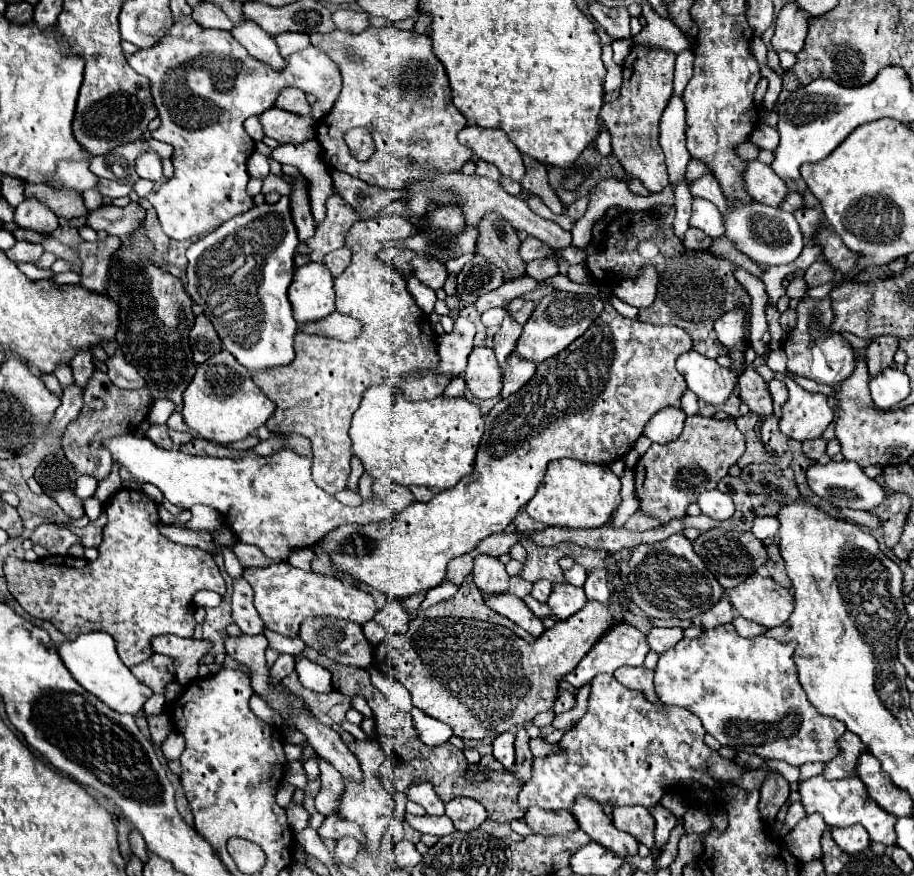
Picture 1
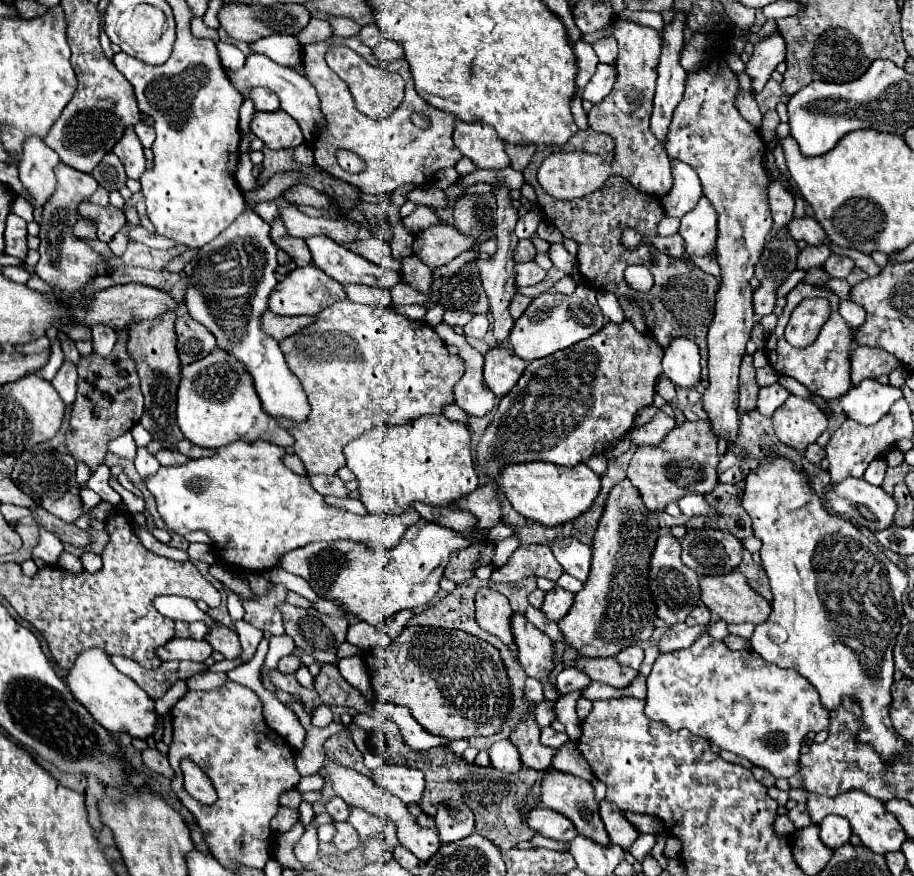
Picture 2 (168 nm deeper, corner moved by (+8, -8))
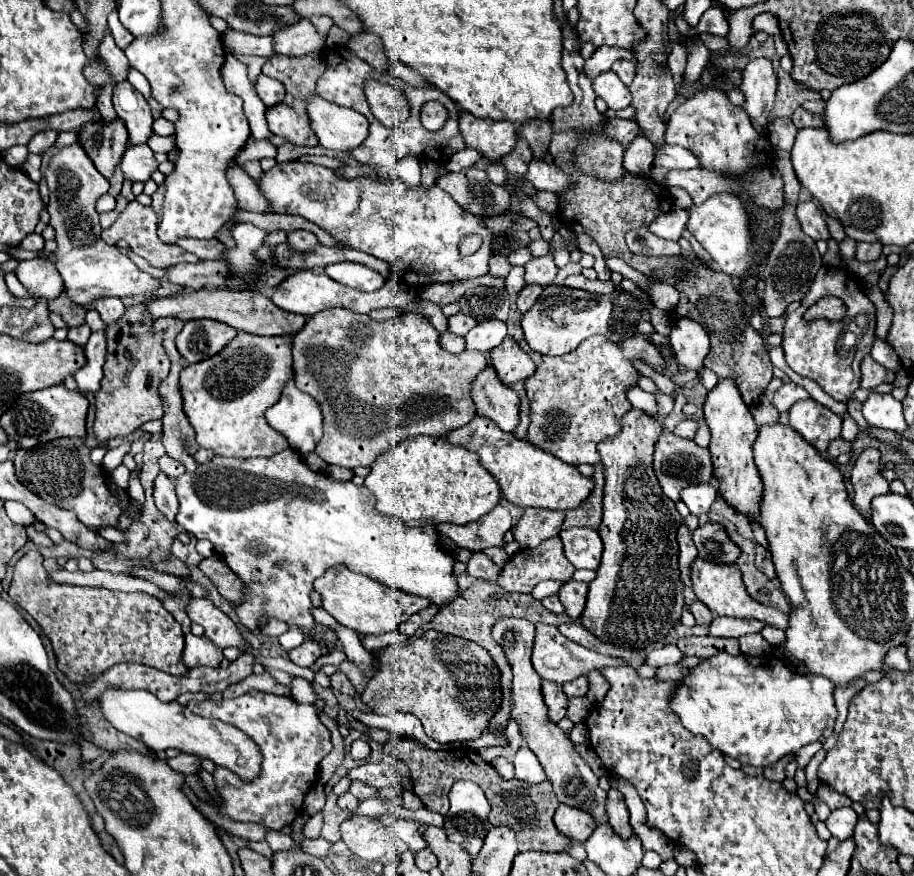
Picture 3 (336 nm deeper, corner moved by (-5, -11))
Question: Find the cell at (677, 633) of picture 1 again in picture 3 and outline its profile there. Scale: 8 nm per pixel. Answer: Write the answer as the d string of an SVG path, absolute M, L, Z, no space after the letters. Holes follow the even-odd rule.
M716 618L710 624L710 636L724 636L724 638L740 638L750 632L760 632L766 624L752 618Z

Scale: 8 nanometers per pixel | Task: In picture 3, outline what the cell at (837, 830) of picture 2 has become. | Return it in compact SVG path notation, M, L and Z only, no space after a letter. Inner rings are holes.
M838 808L830 812L824 824L832 832L832 836L836 836L838 840L846 840L852 836L856 820L858 820L858 814L852 808Z

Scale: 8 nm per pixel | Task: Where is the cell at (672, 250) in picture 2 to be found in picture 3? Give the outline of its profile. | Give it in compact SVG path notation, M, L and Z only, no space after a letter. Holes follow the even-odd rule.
M638 228L628 232L626 244L632 254L642 254L642 256L680 256L682 252L678 242L652 236L648 228Z

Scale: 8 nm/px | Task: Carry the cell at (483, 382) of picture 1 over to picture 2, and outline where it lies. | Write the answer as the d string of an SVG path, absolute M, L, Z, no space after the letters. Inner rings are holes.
M439 323L435 331L445 345L457 347L459 357L465 365L465 373L455 385L455 403L469 415L485 415L495 407L495 395L483 381L483 355L477 349L473 349L463 335L457 335L449 325Z

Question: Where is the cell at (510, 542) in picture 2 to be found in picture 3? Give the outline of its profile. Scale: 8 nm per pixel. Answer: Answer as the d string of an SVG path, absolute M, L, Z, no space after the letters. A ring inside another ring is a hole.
M528 508L518 524L512 528L514 540L522 548L536 548L540 542L558 536L564 524L564 512L548 512L540 508Z

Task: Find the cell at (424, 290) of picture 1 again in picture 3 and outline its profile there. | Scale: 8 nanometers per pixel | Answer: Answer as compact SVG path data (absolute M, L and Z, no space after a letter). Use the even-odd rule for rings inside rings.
M354 262L330 264L330 266L326 266L326 274L332 280L336 280L336 282L340 282L344 286L362 290L362 292L374 292L384 284L384 278L378 272L368 270L366 266L354 264Z

